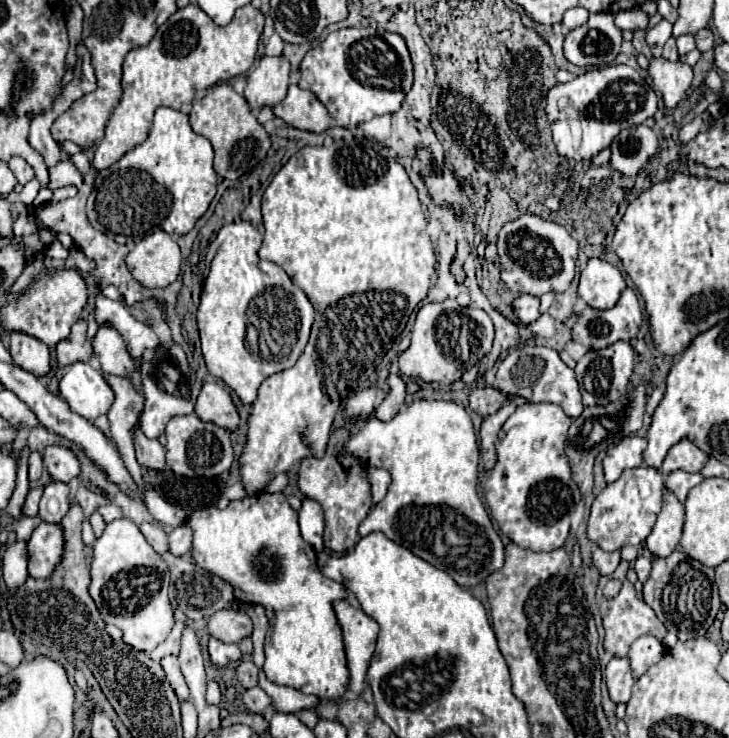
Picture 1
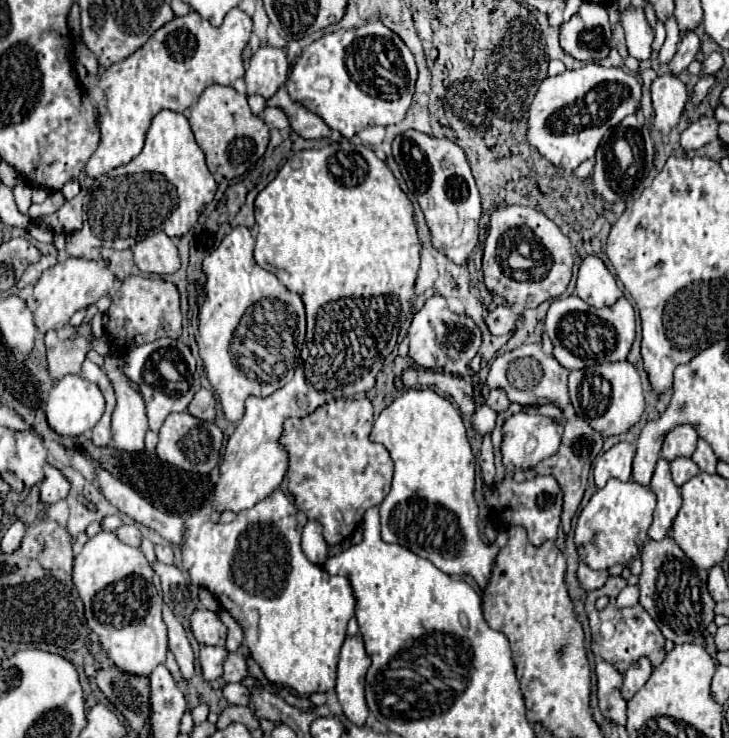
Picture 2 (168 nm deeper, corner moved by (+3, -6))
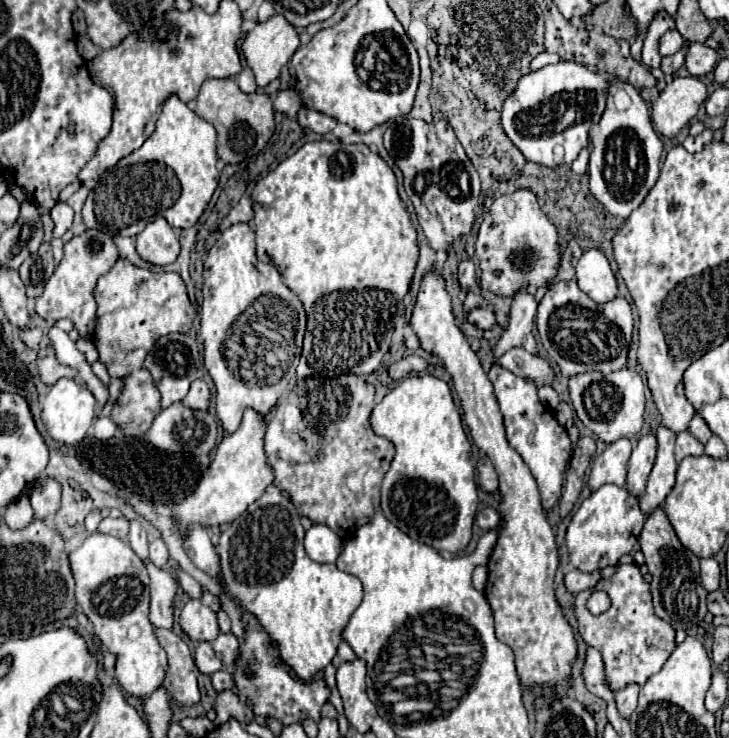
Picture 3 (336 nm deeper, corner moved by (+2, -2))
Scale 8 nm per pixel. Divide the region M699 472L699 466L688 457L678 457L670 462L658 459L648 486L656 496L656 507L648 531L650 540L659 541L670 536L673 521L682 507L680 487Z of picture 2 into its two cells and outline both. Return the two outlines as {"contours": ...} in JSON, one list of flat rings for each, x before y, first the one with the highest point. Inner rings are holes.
{"contours":[[[678,457,670,461,670,471,675,485,679,488,700,472,699,466,688,457]],[[659,458,649,486,656,496,656,507,649,527,650,540,663,540,670,536,671,527,679,508,682,507,680,488,675,485,670,471,670,462]]]}

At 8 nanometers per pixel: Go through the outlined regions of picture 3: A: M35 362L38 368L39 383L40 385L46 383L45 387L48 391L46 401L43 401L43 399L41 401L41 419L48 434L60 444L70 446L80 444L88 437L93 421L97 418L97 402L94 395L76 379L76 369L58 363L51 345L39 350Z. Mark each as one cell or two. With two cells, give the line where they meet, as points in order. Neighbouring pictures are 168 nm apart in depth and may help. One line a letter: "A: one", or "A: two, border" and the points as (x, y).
A: two, border (75, 379), (62, 377), (47, 388)

